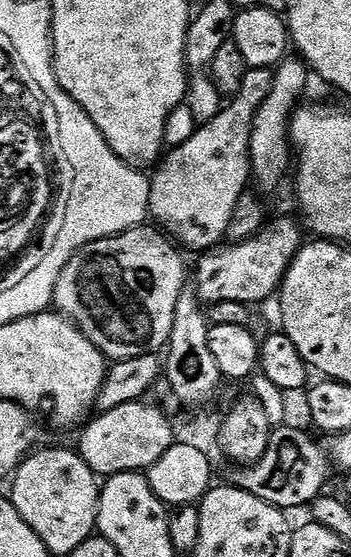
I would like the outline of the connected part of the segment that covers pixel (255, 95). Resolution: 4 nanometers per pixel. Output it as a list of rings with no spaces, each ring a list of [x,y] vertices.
[[[267,67],[248,68],[240,86],[240,93],[220,108],[211,121],[205,122],[181,146],[168,150],[154,170],[149,189],[150,216],[156,218],[166,234],[180,246],[191,249],[212,250],[225,237],[232,221],[238,199],[248,188],[252,167],[250,165],[250,133],[254,127],[259,105],[267,99],[274,84],[274,70]]]

